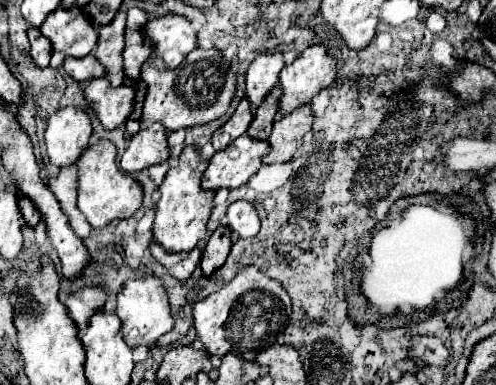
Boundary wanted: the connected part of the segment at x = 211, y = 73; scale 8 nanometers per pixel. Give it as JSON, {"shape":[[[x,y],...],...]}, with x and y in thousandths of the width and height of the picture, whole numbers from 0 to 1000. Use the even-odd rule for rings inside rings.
{"shape":[[[438,125],[389,130],[353,182],[341,182],[321,145],[304,145],[284,177],[284,208],[300,223],[284,322],[292,327],[304,317],[325,317],[345,343],[361,332],[405,327],[446,306],[462,286],[478,229],[474,182],[466,182],[466,166],[450,156],[446,130]]]}

